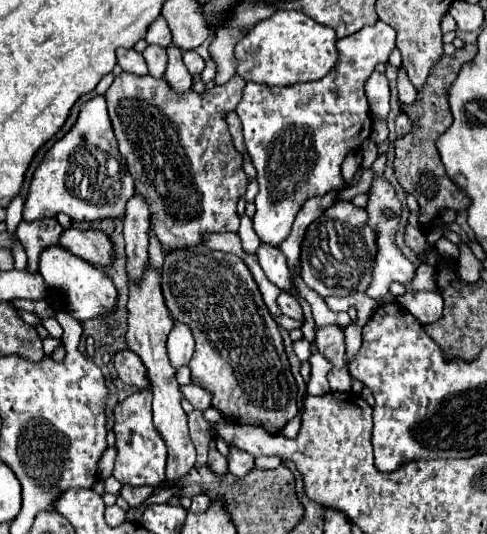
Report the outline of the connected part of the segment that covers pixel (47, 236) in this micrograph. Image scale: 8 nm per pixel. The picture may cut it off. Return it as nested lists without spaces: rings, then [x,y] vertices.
[[[44,218],[40,222],[28,224],[26,220],[20,222],[16,236],[24,246],[27,255],[27,271],[31,274],[38,273],[40,253],[48,246],[54,246],[62,234],[62,226],[56,218]]]

